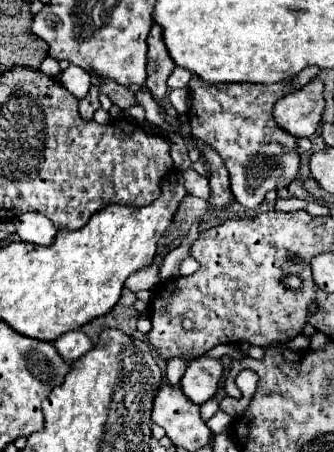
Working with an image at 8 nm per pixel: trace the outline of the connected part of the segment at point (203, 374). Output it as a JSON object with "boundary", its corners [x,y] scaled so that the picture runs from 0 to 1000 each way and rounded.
{"boundary":[[[632,788],[584,792],[584,801],[566,801],[542,836],[542,858],[560,872],[560,881],[572,881],[572,889],[608,894],[644,876],[668,819],[674,814],[656,792],[632,792]]]}

